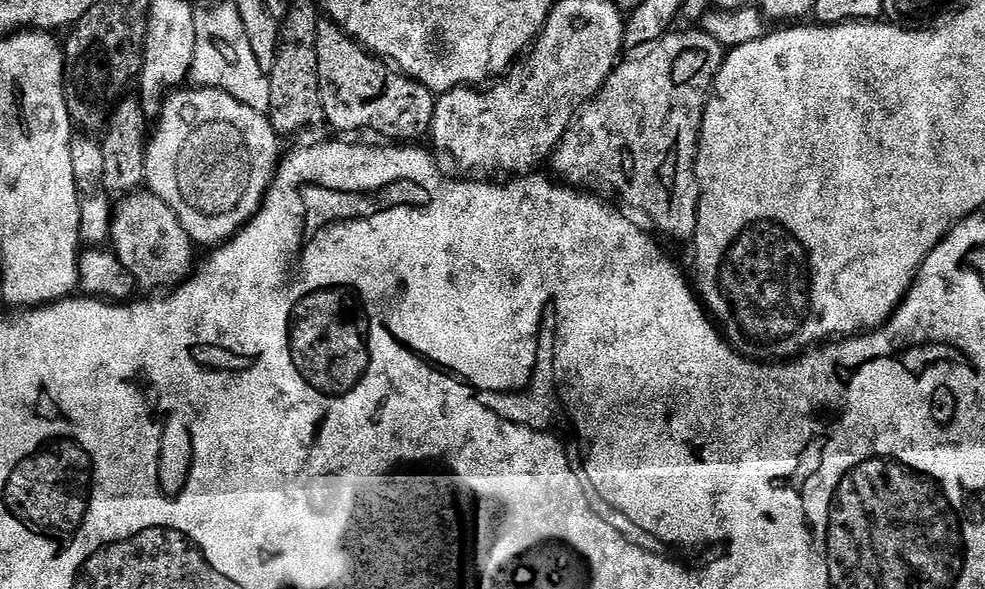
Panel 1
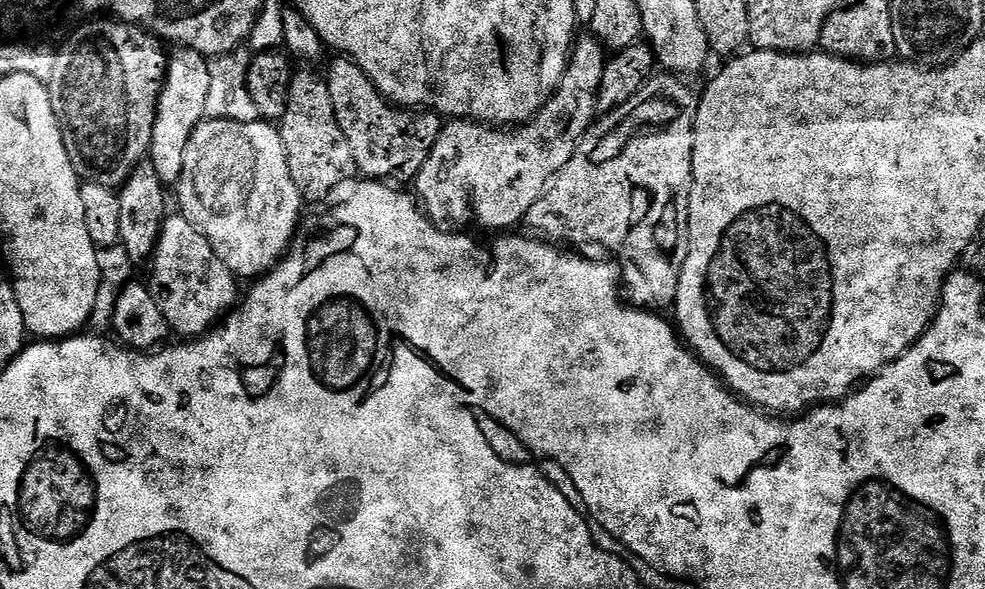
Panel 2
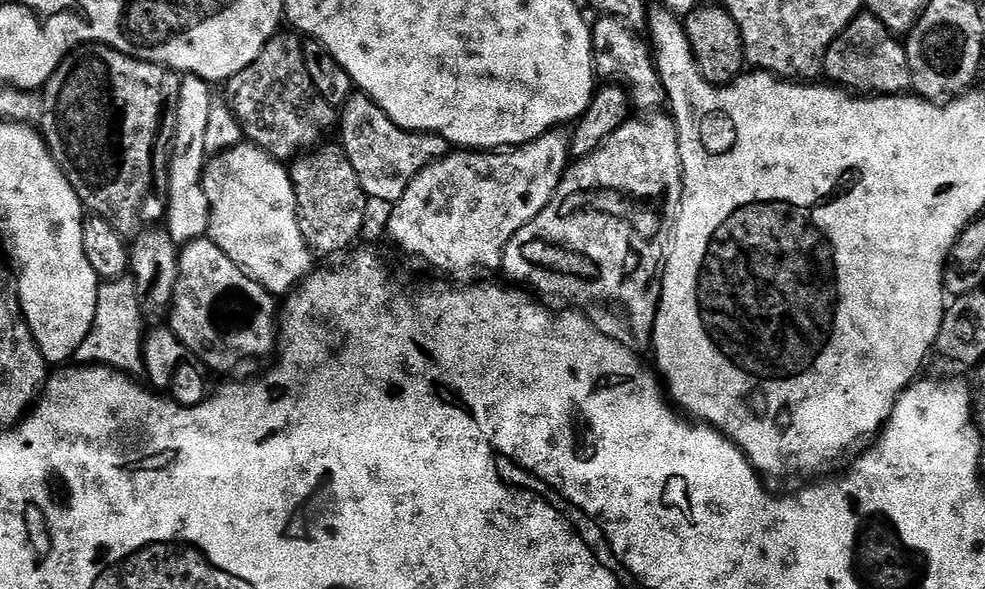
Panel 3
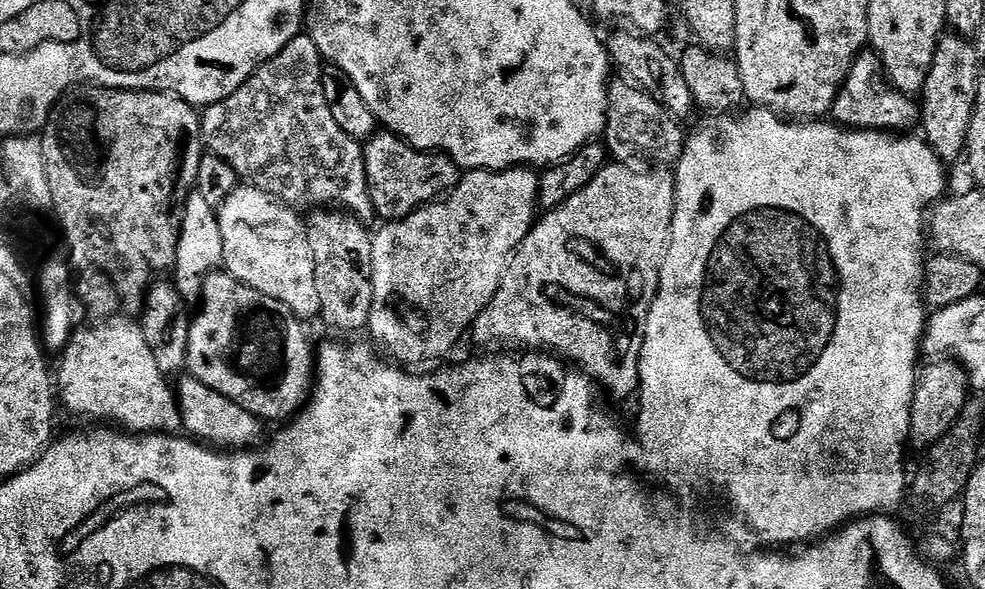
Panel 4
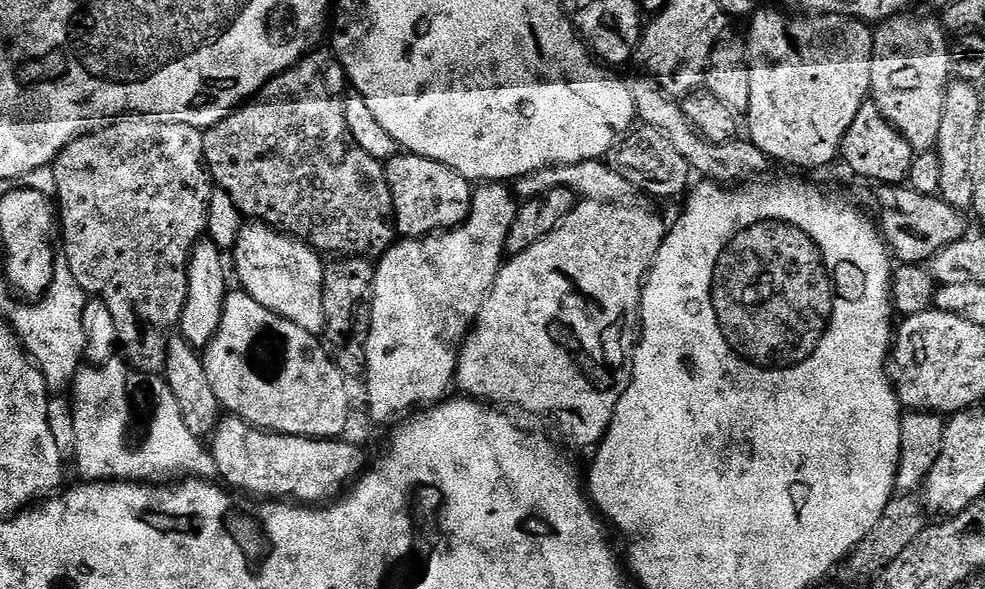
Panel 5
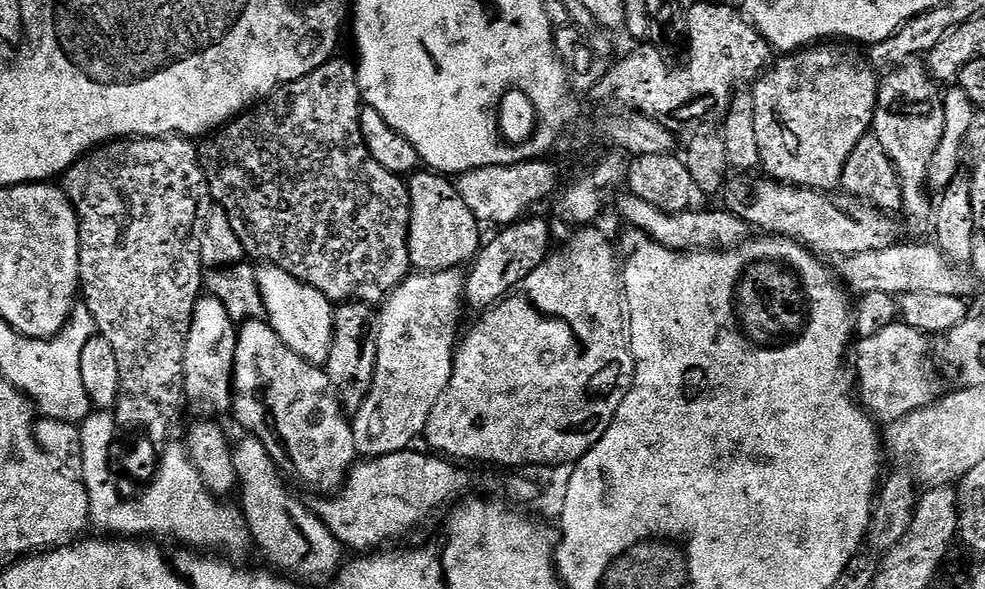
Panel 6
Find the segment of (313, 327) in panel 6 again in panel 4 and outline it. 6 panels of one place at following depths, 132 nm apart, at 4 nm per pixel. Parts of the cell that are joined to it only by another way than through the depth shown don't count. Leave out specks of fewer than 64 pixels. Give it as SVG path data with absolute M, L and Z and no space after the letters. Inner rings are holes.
M238 186L218 209L222 226L223 267L246 286L282 302L301 321L319 317L318 286L314 286L314 254L310 254L310 242L306 239L306 224L301 213L287 204L281 204L260 188Z

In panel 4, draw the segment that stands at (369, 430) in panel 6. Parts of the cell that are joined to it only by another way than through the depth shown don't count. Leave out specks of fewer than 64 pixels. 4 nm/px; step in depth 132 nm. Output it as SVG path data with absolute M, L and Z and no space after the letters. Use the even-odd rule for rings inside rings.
M531 167L507 168L501 172L490 172L487 168L474 168L465 171L457 179L455 186L443 198L437 198L427 204L423 204L415 212L404 217L403 220L388 222L384 229L378 231L372 238L372 285L374 286L374 298L372 299L372 317L368 319L367 331L372 332L371 339L375 347L385 357L391 358L400 366L416 366L412 364L428 364L431 360L440 360L448 356L456 348L456 343L463 338L480 317L480 311L484 309L494 298L494 294L500 285L500 278L508 268L508 261L512 259L512 253L528 237L534 221L538 216L538 201L540 198L540 177Z

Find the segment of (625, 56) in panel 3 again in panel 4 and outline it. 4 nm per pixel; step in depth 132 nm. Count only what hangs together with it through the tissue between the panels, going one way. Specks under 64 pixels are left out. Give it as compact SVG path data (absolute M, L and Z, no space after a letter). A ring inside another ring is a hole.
M613 79L608 86L608 124L602 136L609 153L620 162L657 160L660 166L675 165L684 153L685 129L680 129L679 122L656 101L659 99L651 91L619 79Z

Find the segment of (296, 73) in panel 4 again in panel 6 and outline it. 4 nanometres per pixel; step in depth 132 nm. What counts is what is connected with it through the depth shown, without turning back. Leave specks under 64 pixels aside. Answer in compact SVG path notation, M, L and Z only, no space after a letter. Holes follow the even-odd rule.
M333 58L322 66L318 66L318 70L277 88L272 95L260 101L259 104L247 109L235 120L229 120L223 128L211 133L207 138L201 139L198 151L200 164L204 167L206 182L210 186L213 201L230 218L230 226L234 226L234 234L238 234L245 253L249 257L253 256L253 258L251 257L253 261L267 262L294 274L294 278L306 282L314 290L318 290L324 295L327 300L333 302L361 300L363 304L380 306L413 271L412 258L408 249L408 231L412 217L410 194L407 183L390 170L386 170L386 166L378 166L378 162L374 162L370 150L366 150L366 142L362 138L362 122L360 121L362 107L360 83L355 63L351 59L348 60Z

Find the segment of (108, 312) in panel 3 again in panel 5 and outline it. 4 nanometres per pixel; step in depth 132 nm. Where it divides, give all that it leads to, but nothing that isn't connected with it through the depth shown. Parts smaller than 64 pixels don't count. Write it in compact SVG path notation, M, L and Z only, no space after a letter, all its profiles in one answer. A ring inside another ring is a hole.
M113 358L99 366L84 366L72 380L70 399L74 410L74 431L76 455L74 465L88 482L111 482L113 480L130 480L133 482L160 482L165 478L195 478L197 480L215 481L219 477L218 466L206 447L205 441L186 430L186 421L182 419L182 410L170 386L159 385L156 392L156 409L152 412L152 421L148 424L148 437L137 448L128 445L128 423L132 420L132 404L128 401L128 372L130 368L123 359Z

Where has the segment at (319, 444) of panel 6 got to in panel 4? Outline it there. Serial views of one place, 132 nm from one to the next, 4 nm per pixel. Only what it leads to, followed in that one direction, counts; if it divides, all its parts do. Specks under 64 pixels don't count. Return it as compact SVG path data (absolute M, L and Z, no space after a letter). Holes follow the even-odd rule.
M226 270L209 272L205 276L204 289L200 295L198 311L200 313L197 316L195 313L191 317L192 325L190 326L190 342L188 343L188 362L186 368L191 375L197 376L202 382L206 382L206 386L210 386L210 390L218 390L218 394L222 394L226 398L233 400L238 406L242 406L242 410L250 410L264 422L268 422L268 420L280 420L279 422L284 422L303 409L314 387L314 344L312 348L307 334L304 333L305 325L299 316L293 314L282 302L278 302L274 298L270 298L266 294L262 294L258 290L246 286L242 282L238 282L238 278L234 278Z

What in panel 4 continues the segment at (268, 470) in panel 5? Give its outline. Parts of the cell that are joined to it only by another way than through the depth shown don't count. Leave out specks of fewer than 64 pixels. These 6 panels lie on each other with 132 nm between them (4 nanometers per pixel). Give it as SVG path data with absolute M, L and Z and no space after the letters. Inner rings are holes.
M184 374L179 377L179 380L180 385L177 383L174 391L176 403L180 405L180 423L183 431L191 439L208 446L215 446L220 450L232 450L237 446L252 446L261 439L259 436L262 421L259 416L250 410L242 410L242 406L218 394L218 390L210 390L210 386L206 386L206 382L202 382L197 376Z

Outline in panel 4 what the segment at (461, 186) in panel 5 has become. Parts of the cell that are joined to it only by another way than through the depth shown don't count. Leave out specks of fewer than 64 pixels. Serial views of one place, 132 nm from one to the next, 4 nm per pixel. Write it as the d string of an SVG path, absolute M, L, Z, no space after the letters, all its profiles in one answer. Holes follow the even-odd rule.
M377 131L368 137L363 149L372 210L377 217L381 216L381 221L403 220L423 204L443 197L457 182L458 169L449 156L439 151L421 152L395 132Z

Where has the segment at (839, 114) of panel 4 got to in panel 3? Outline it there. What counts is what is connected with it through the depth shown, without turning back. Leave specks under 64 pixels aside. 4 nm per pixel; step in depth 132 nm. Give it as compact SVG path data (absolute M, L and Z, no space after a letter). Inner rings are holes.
M867 10L861 11L852 19L850 26L838 34L826 56L823 75L833 85L866 96L902 96L912 88L907 47L897 33L891 32Z

